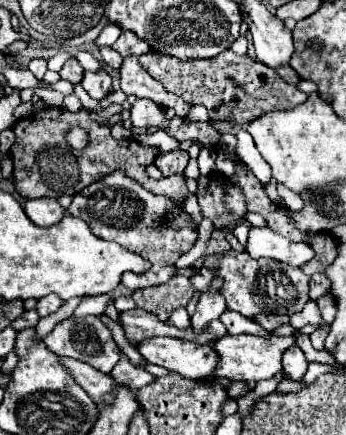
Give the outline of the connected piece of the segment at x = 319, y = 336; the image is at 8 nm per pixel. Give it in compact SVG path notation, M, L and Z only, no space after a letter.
M321 326L321 328L317 328L317 330L309 336L315 350L321 350L321 348L323 348L323 342L325 342L327 334L329 334L329 326Z

